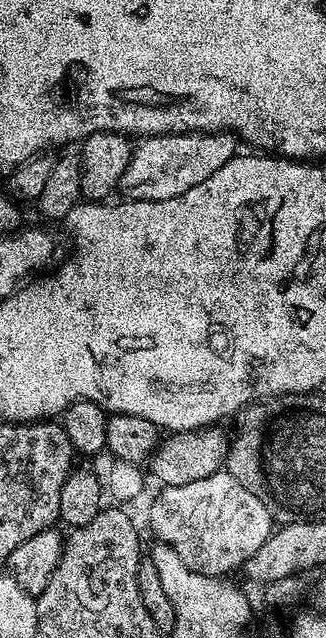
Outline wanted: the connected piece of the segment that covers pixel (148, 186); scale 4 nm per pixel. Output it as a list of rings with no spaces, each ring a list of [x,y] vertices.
[[[212,132],[209,134],[153,134],[142,139],[140,146],[131,151],[131,159],[119,180],[118,189],[127,200],[137,202],[156,202],[173,200],[181,192],[201,184],[224,166],[237,153],[237,138],[231,132]]]

